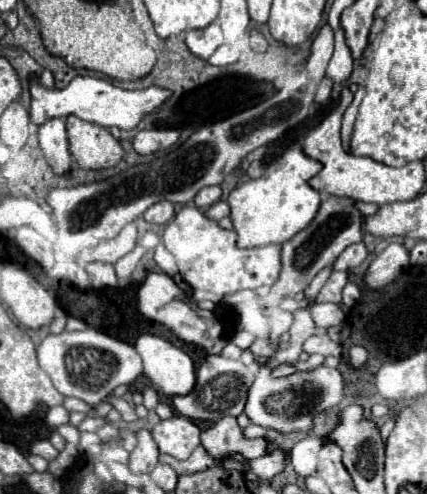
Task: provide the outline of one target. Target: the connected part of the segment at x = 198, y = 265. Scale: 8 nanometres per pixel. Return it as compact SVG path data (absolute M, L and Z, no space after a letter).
M183 206L179 214L163 230L163 246L177 258L179 274L191 288L201 288L217 296L231 294L237 290L271 286L281 270L277 244L241 250L235 246L235 232L223 230L215 220L205 218L205 214L195 206Z

